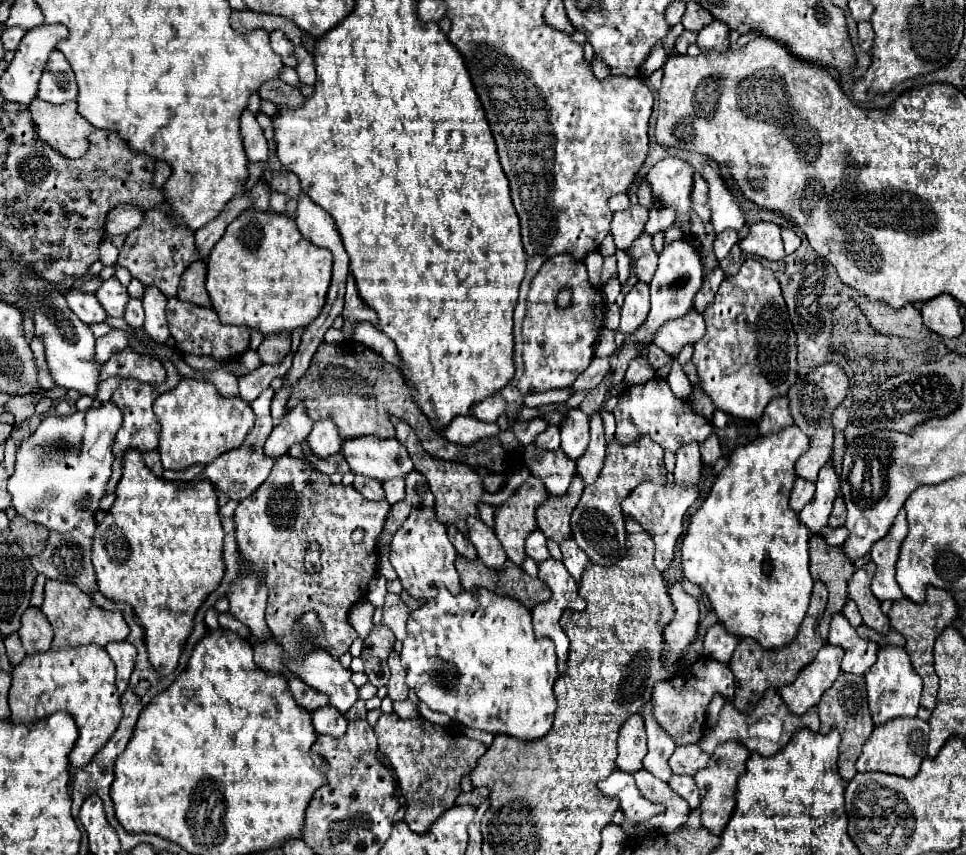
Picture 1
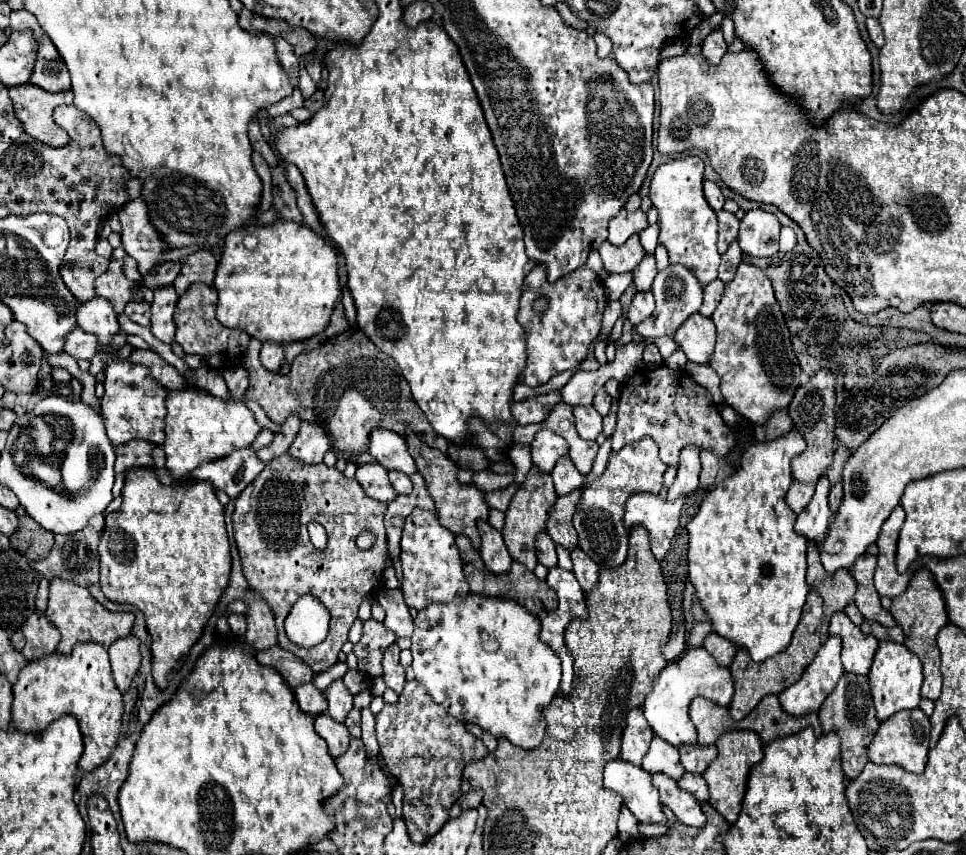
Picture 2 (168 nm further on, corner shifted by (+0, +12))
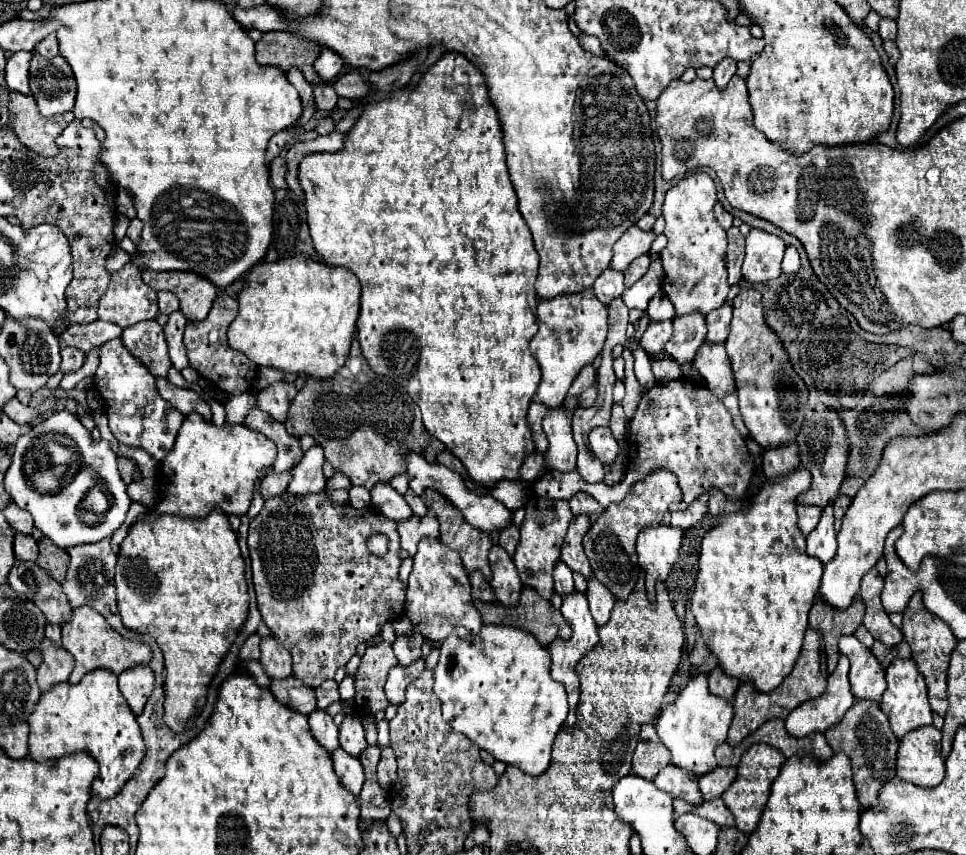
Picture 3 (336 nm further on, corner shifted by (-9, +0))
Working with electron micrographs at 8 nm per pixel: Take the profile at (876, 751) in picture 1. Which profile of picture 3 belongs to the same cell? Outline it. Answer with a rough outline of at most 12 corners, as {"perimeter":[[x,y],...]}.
{"perimeter":[[940,730],[898,742],[896,776],[922,788],[944,780]]}

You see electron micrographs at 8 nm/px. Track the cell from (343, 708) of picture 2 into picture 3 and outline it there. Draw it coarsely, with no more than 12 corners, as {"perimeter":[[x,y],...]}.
{"perimeter":[[358,718],[340,724],[340,746],[352,756],[368,746]]}

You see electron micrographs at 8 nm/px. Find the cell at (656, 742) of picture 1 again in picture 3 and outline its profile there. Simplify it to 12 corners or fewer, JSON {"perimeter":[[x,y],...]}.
{"perimeter":[[674,764],[654,778],[672,798],[700,804],[698,778]]}

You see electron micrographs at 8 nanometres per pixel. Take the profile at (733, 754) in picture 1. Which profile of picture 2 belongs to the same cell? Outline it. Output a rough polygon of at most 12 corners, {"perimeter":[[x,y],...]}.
{"perimeter":[[733,730],[717,740],[705,770],[709,804],[733,824],[749,770],[763,760],[757,732]]}

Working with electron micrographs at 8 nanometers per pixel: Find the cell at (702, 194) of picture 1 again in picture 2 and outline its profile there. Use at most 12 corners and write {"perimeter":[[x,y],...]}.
{"perimeter":[[705,180],[705,198],[715,212],[723,208],[723,198],[715,182]]}

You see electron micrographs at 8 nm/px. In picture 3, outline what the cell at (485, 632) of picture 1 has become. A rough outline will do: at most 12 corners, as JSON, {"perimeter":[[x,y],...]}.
{"perimeter":[[514,626],[440,642],[444,720],[534,776],[566,720],[548,648]]}

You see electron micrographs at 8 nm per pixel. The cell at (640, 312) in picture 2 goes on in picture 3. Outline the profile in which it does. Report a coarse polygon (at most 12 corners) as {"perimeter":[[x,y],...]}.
{"perimeter":[[652,320],[640,346],[650,354],[664,350],[672,322]]}

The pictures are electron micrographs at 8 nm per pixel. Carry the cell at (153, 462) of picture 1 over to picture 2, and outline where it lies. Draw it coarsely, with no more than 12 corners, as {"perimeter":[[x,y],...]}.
{"perimeter":[[133,440],[115,446],[115,472],[153,466],[153,444]]}

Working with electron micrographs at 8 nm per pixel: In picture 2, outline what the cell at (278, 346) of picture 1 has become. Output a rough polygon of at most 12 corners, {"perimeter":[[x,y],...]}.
{"perimeter":[[281,344],[261,348],[261,364],[269,372],[279,372],[285,364]]}

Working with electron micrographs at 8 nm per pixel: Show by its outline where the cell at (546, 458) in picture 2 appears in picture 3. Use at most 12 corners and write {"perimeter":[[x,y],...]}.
{"perimeter":[[690,378],[646,390],[612,486],[546,470],[544,498],[588,492],[606,508],[654,468],[686,504],[740,498],[752,456],[732,416]]}

